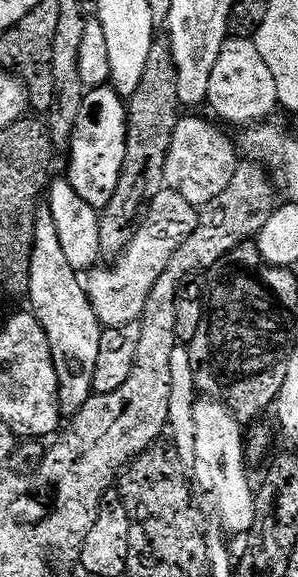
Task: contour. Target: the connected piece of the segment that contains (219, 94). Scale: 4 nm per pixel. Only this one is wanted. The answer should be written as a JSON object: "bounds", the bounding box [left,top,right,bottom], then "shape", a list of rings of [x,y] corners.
{"bounds":[206,38,277,126],"shape":[[[229,38],[223,43],[213,66],[213,75],[209,77],[206,107],[212,108],[225,123],[238,126],[264,123],[277,112],[277,82],[273,82],[273,73],[265,66],[265,58],[261,58],[261,50],[257,50],[254,40]]]}

